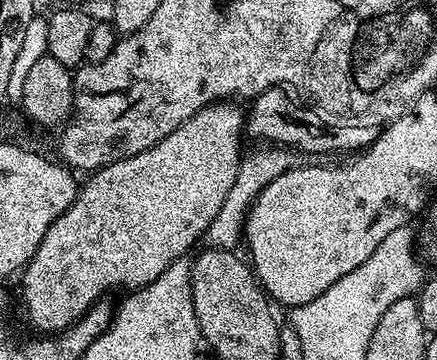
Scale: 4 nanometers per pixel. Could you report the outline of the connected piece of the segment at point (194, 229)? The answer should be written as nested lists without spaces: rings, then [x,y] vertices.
[[[226,100],[217,101],[215,105],[208,105],[204,109],[197,109],[194,115],[187,117],[177,129],[170,131],[170,135],[166,135],[166,139],[162,139],[154,147],[150,147],[133,157],[122,159],[118,163],[105,165],[103,169],[95,170],[89,176],[92,178],[85,185],[83,182],[82,188],[76,194],[74,203],[62,215],[58,215],[58,219],[54,219],[50,231],[46,231],[42,243],[36,248],[36,253],[28,260],[28,264],[24,266],[22,276],[19,278],[19,280],[21,279],[20,297],[24,300],[24,313],[28,316],[29,323],[36,328],[35,332],[37,334],[55,335],[61,333],[63,329],[69,329],[91,305],[96,304],[107,294],[104,293],[107,289],[135,291],[144,288],[154,279],[158,279],[158,275],[162,275],[162,271],[166,271],[166,267],[170,267],[170,263],[181,260],[185,256],[184,252],[199,237],[201,240],[207,234],[214,215],[218,215],[222,203],[226,203],[226,195],[230,195],[230,187],[234,187],[234,179],[238,175],[238,167],[242,156],[240,136],[243,138],[246,133],[246,113],[243,108],[240,110],[236,105],[239,104]]]

